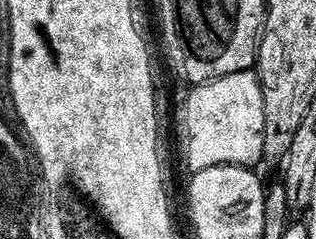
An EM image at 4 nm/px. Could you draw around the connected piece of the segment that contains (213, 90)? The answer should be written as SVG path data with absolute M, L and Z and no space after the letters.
M252 70L199 83L185 99L185 163L198 171L211 165L238 163L249 167L262 162L257 154L257 123L263 121L263 97Z

